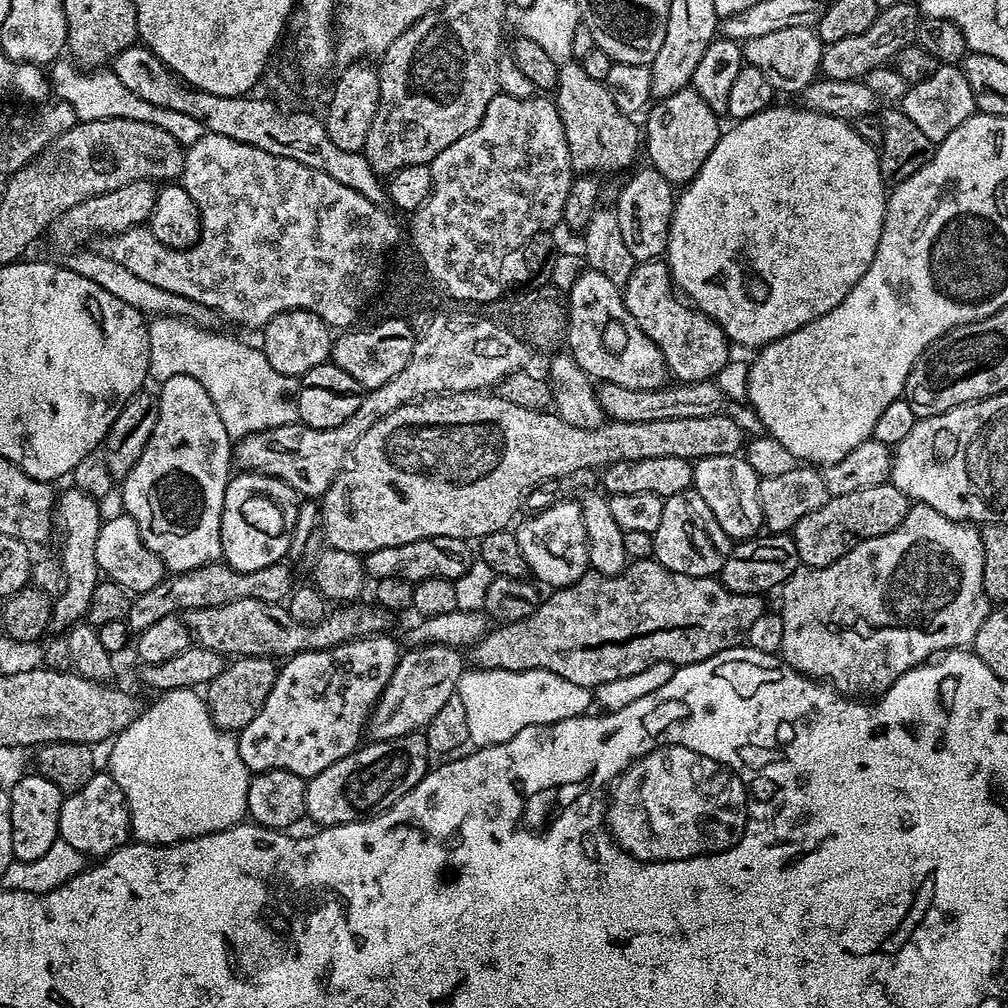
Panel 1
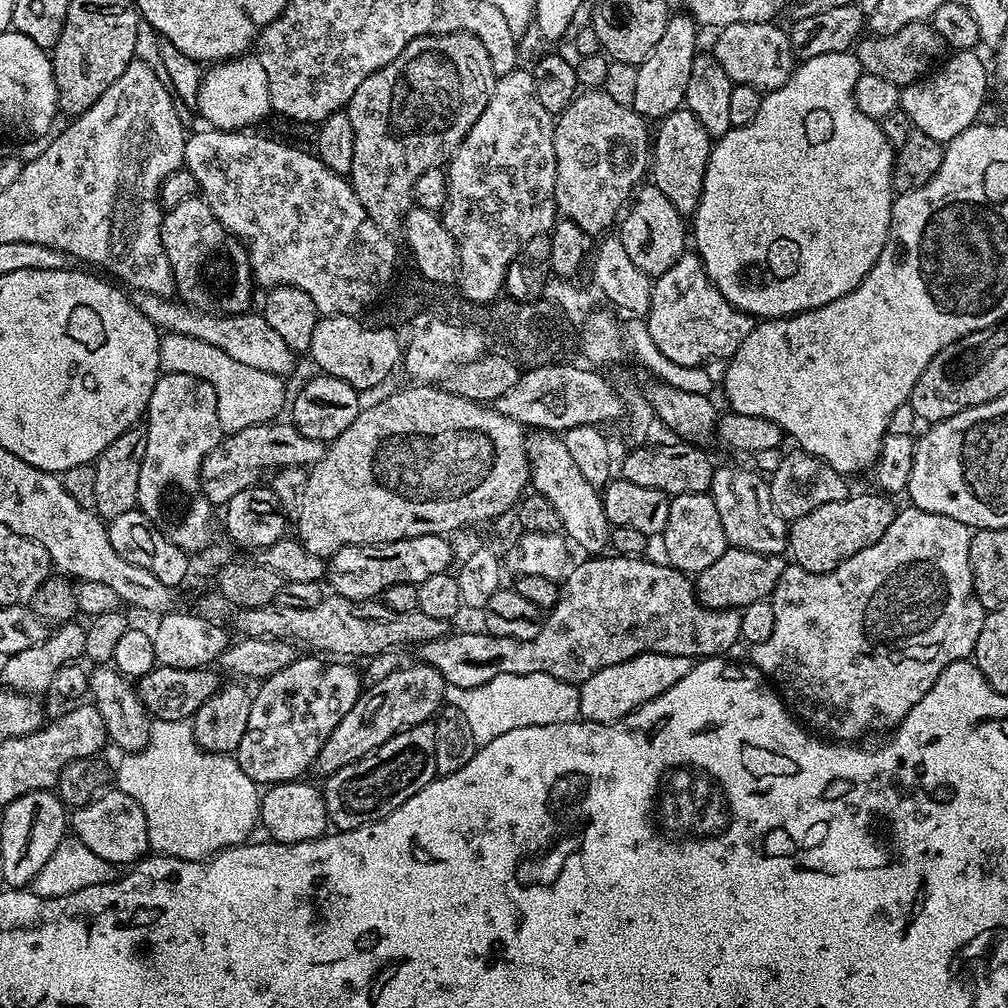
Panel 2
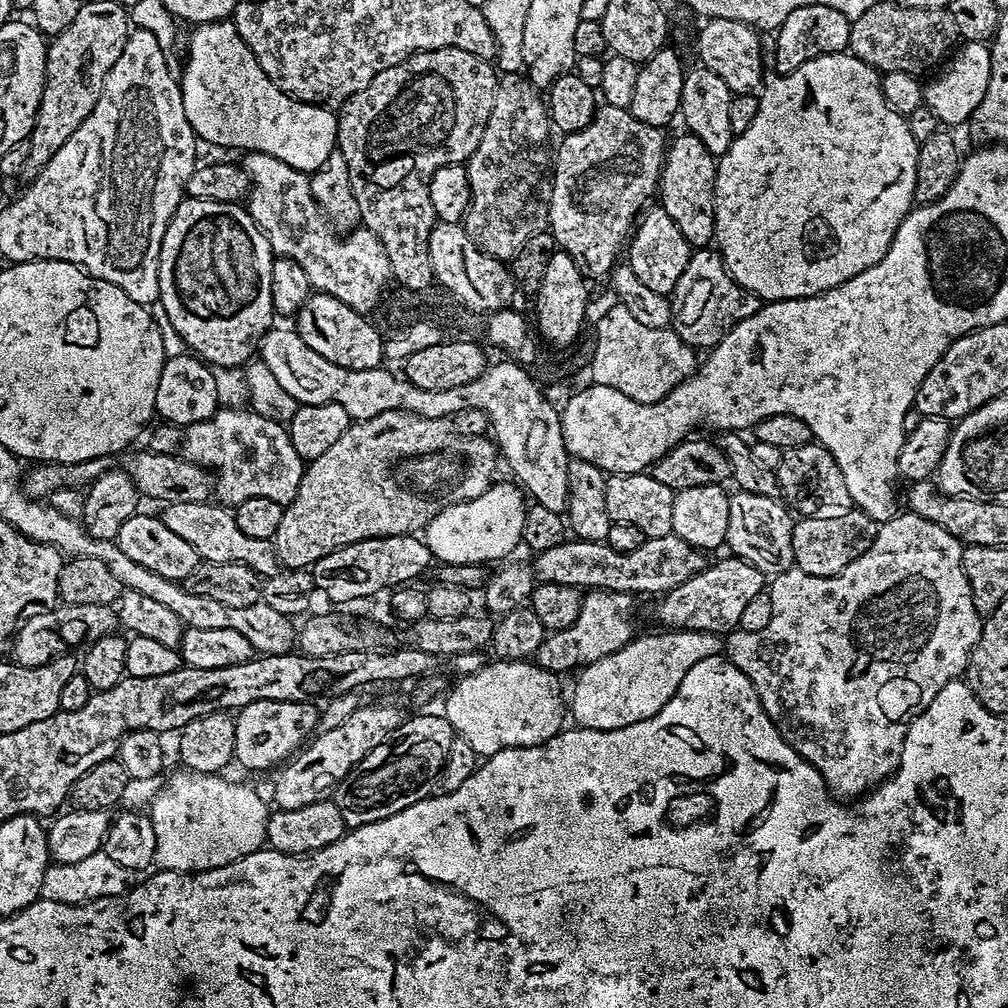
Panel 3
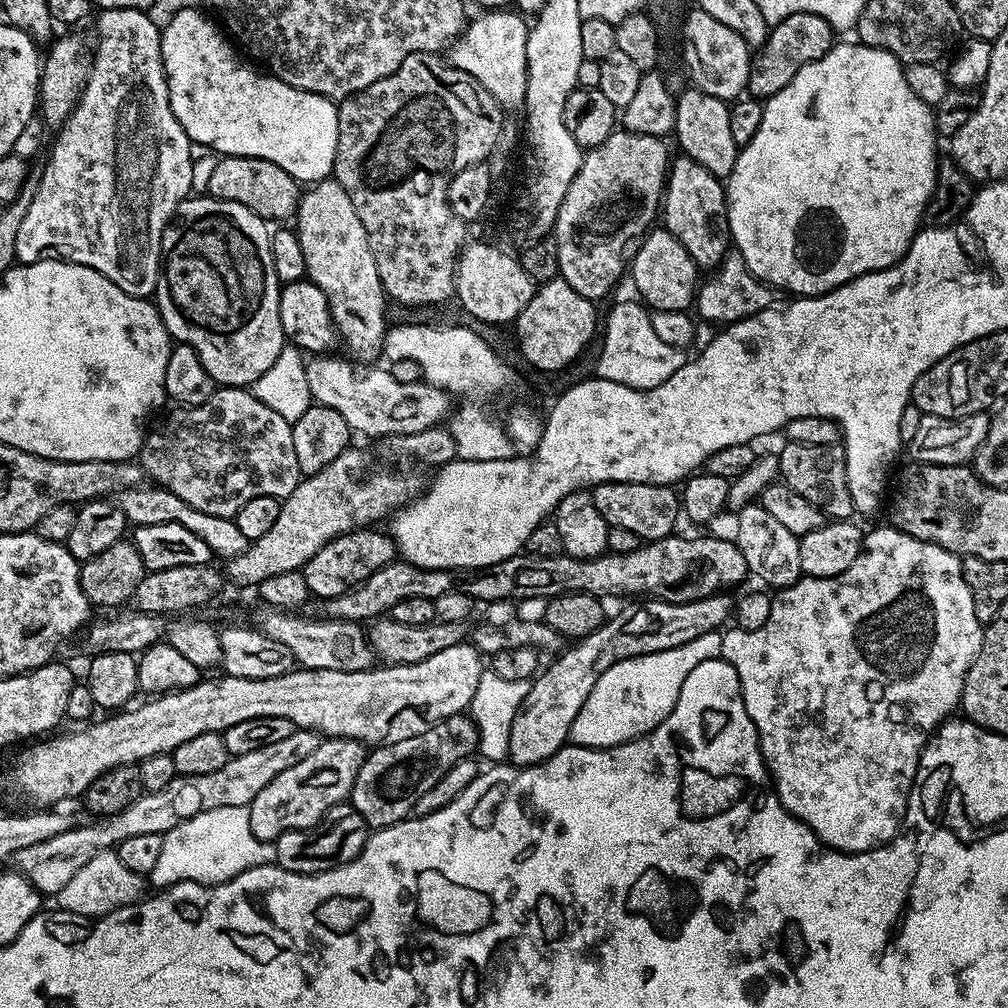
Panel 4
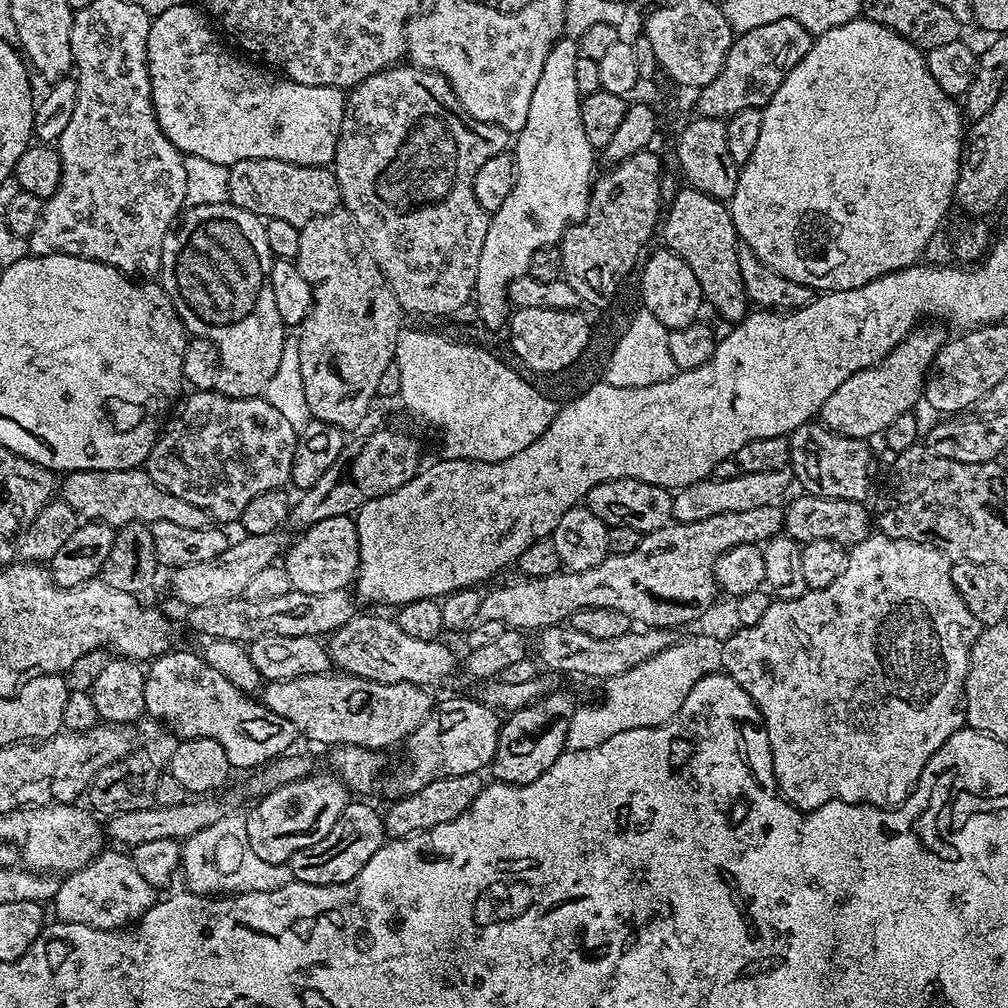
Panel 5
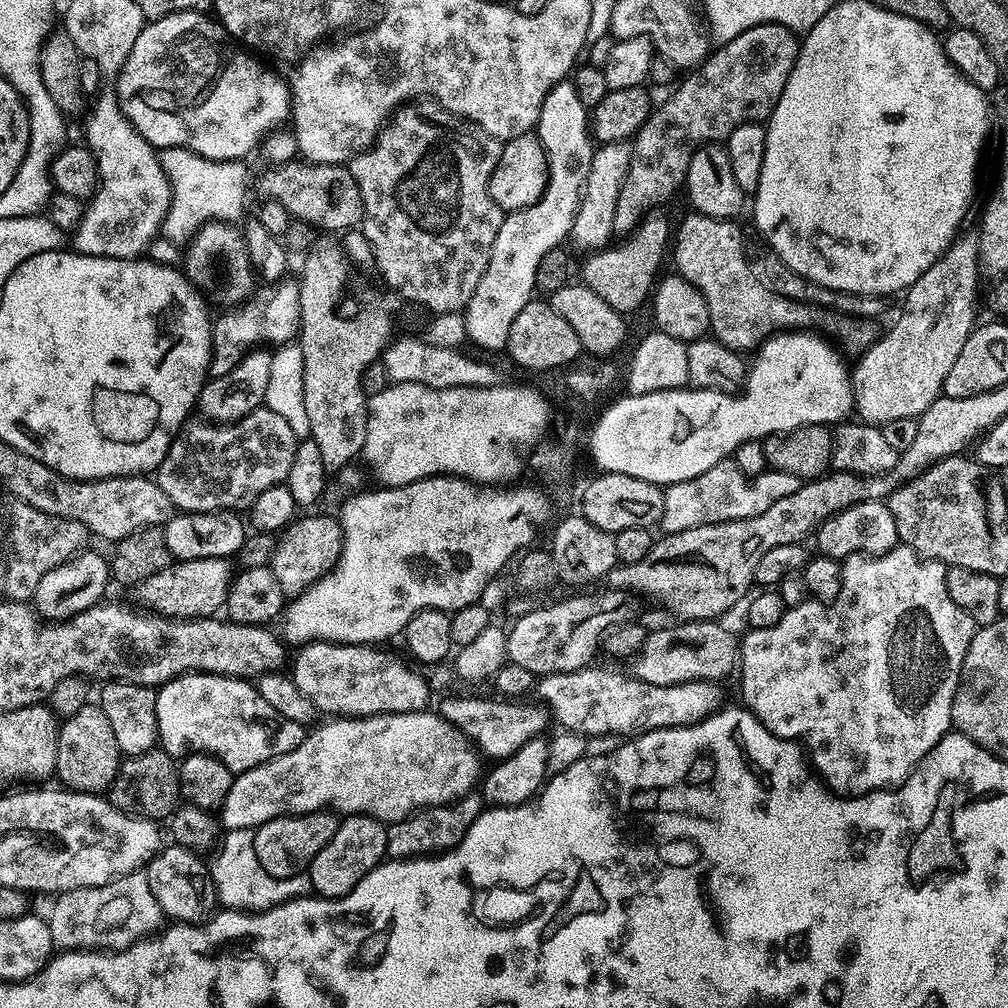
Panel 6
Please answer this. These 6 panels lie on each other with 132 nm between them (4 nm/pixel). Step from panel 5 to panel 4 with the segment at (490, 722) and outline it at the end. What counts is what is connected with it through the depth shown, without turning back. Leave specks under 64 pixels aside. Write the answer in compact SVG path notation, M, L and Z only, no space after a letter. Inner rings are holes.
M468 714L439 720L420 736L407 736L402 742L385 742L373 747L364 757L358 778L354 778L350 802L354 810L362 814L369 829L389 828L391 824L409 819L418 798L422 798L450 766L469 759L477 748L476 723Z

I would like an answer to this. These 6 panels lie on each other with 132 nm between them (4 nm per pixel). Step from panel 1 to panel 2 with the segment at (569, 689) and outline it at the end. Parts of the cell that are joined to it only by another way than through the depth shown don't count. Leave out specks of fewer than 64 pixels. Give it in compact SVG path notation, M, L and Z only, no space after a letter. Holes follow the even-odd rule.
M502 674L473 688L447 686L444 698L447 707L462 710L477 746L494 742L498 734L506 734L522 726L561 724L580 716L579 687L550 678L550 674Z

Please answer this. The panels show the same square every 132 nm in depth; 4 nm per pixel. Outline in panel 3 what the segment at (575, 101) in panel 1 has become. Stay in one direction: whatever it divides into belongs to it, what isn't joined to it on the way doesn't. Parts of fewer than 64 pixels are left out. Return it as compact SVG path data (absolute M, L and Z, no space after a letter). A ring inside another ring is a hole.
M604 104L599 107L596 117L590 122L590 126L586 126L577 132L567 133L563 137L564 140L560 144L560 149L555 149L554 163L550 168L552 177L552 190L548 194L548 222L547 227L550 229L552 236L556 240L556 246L559 251L570 254L570 258L574 258L574 266L578 266L578 270L589 281L596 280L599 276L607 277L612 269L616 267L621 259L622 253L625 251L626 245L629 243L630 237L634 231L634 225L637 223L638 217L649 207L648 199L657 195L660 187L660 172L664 168L664 153L666 151L665 133L654 126L646 126L646 122L638 122L638 118L634 118L634 114L627 108L619 108L618 106L610 106Z

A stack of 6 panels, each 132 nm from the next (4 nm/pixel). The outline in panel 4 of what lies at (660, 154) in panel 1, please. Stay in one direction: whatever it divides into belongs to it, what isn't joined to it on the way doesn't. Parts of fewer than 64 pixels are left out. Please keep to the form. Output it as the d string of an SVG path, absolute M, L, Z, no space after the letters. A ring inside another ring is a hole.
M677 155L671 161L668 169L668 178L664 190L664 199L662 201L662 224L667 228L682 246L686 246L686 254L695 262L697 269L715 270L722 262L722 258L727 254L730 247L730 233L728 231L728 206L726 203L726 188L722 183L721 177L710 174L704 166L698 166L688 156Z

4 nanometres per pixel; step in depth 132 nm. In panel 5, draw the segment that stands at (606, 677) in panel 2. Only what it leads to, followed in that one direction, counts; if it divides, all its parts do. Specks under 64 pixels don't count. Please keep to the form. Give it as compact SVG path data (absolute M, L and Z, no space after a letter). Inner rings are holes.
M692 636L689 640L681 639L671 647L651 656L646 662L603 681L604 697L597 704L577 707L570 718L570 730L566 730L567 751L590 750L602 746L606 738L622 734L622 730L639 728L659 728L679 714L686 694L703 676L716 674L722 668L722 643L712 636Z

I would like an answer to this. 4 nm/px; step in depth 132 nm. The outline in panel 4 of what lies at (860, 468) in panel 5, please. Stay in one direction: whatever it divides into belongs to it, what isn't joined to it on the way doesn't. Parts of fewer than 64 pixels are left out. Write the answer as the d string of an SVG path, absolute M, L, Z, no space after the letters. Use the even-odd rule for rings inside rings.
M785 443L785 448L778 452L780 458L779 479L787 484L794 494L802 494L806 502L818 506L818 510L823 512L825 517L834 520L847 520L853 515L852 499L850 498L850 486L846 478L846 454L840 444L830 446L806 446L805 444Z

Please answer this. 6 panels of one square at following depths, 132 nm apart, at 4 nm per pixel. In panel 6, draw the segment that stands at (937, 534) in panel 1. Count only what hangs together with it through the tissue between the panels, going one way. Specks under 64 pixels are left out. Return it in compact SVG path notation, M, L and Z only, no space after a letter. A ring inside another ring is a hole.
M897 546L880 556L849 556L842 564L842 594L832 604L820 604L806 598L798 606L788 608L774 626L754 628L745 631L738 644L738 677L740 692L744 695L743 707L760 719L760 725L780 740L799 742L806 749L811 767L821 776L823 783L835 795L845 798L864 796L868 792L891 790L904 783L916 771L920 760L953 727L952 703L957 686L960 685L960 671L966 658L966 650L974 638L978 625L972 621L966 610L961 610L946 590L948 568L937 560L925 560L912 548Z

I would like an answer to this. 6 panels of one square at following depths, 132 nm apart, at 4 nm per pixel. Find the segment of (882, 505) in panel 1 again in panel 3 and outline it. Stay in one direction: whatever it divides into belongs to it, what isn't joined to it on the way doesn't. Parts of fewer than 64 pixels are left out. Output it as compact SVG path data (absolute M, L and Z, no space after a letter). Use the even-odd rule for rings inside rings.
M854 510L850 514L842 514L842 518L814 518L813 516L805 516L797 519L792 526L794 565L797 568L801 568L806 574L836 576L842 570L846 570L846 566L850 566L850 562L854 562L854 558L858 558L862 554L866 554L866 550L870 550L870 546L876 537L877 527L876 521L871 520L869 516L859 510Z

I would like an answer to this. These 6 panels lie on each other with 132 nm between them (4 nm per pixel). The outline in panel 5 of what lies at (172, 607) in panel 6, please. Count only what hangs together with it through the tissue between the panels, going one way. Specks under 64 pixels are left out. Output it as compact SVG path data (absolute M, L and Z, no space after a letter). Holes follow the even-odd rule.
M281 530L257 536L245 535L244 540L229 543L228 549L218 558L207 562L194 562L194 566L182 566L171 573L172 592L184 603L185 609L210 606L210 602L226 602L243 597L246 585L266 566L277 563L283 557L289 543L287 531Z

